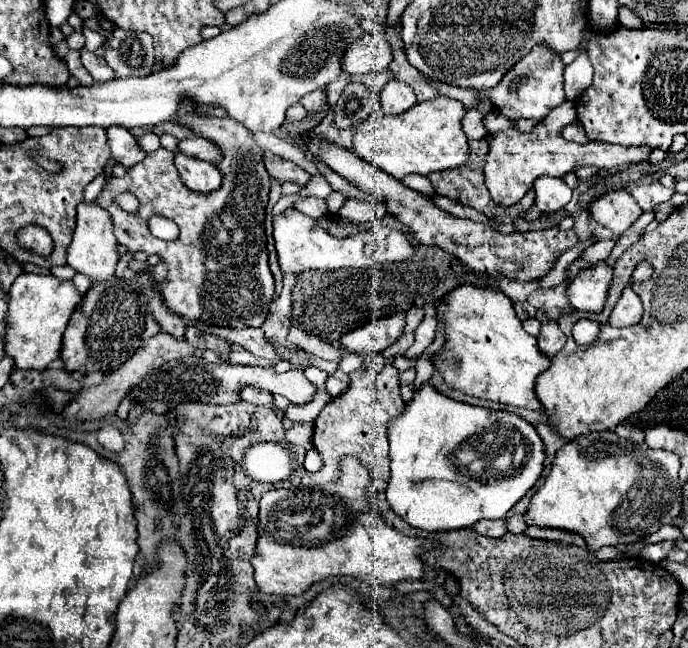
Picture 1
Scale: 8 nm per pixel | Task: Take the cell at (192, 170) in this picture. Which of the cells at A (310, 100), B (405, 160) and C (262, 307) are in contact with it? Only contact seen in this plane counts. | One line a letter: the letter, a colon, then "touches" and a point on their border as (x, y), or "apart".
A: apart
B: apart
C: touches (192, 189)

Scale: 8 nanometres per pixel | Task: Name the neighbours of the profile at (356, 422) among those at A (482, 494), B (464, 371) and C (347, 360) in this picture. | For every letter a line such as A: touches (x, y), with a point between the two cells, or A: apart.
A: touches (390, 461)
B: apart
C: touches (356, 369)

